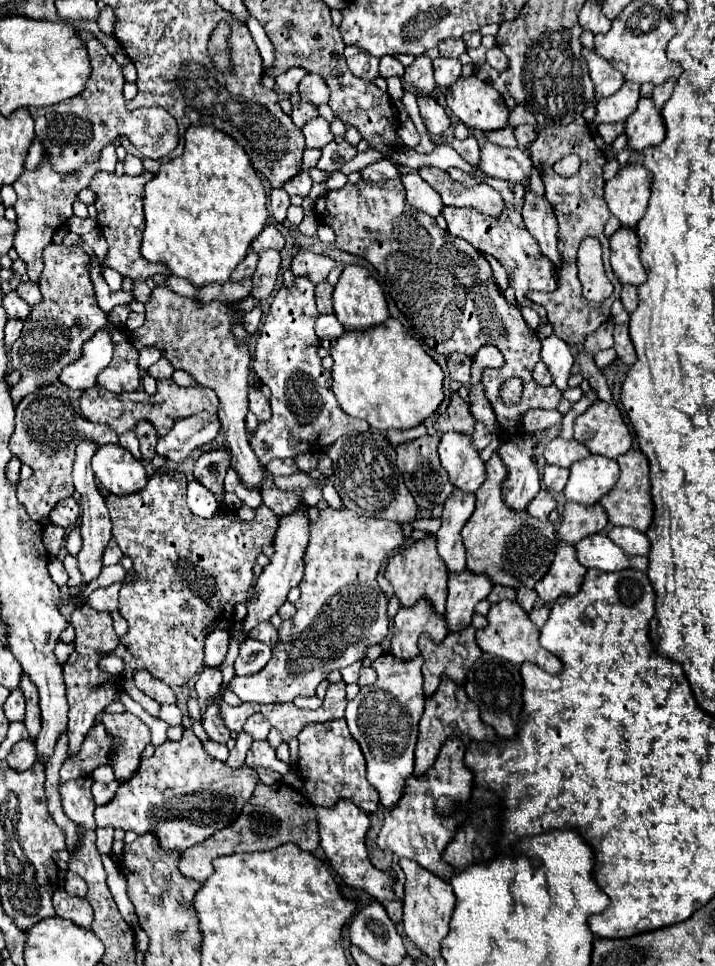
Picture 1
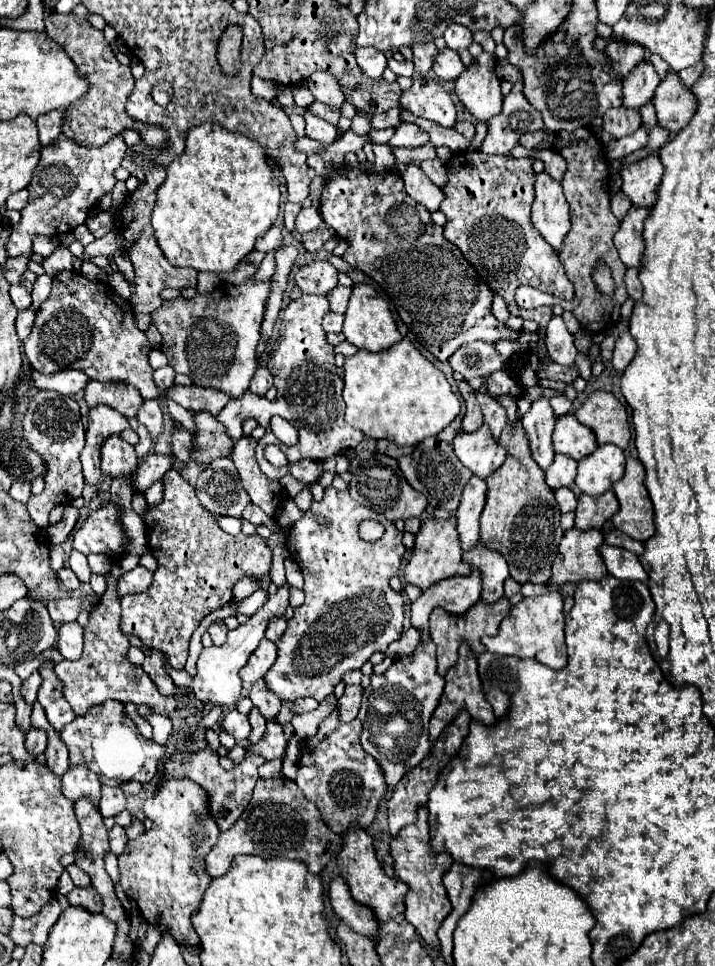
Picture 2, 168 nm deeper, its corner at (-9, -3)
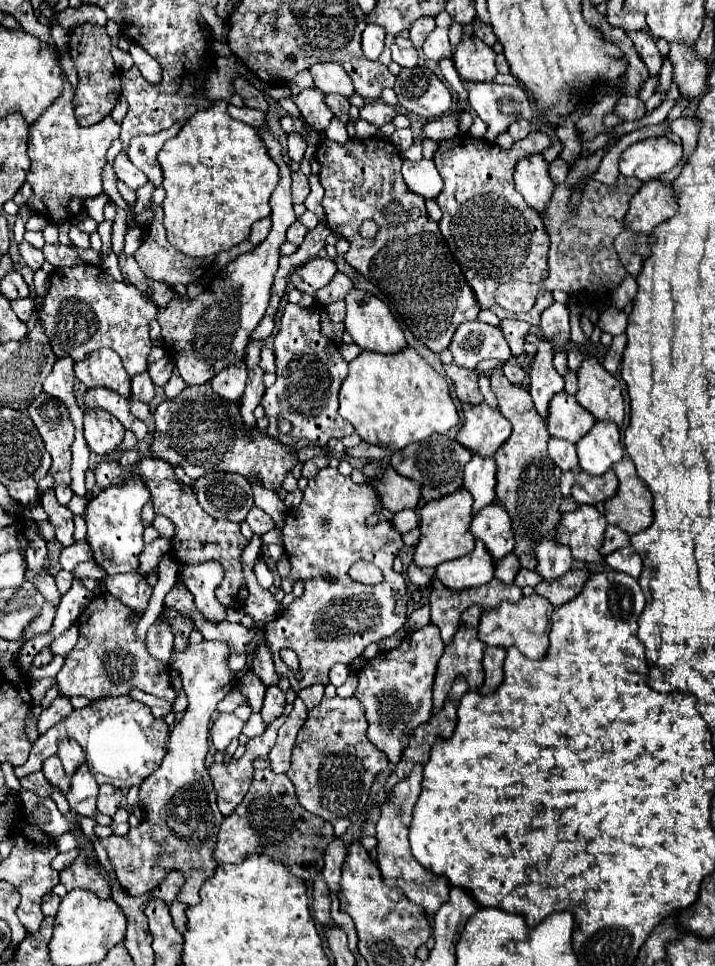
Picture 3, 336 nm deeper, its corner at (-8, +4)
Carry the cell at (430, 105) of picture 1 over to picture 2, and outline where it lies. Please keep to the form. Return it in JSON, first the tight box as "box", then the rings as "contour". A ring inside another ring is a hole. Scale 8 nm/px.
{"box":[400,77,456,129],"contour":[[[416,77],[414,85],[408,91],[402,91],[400,105],[442,127],[452,129],[456,125],[456,107],[442,83],[432,77]]]}

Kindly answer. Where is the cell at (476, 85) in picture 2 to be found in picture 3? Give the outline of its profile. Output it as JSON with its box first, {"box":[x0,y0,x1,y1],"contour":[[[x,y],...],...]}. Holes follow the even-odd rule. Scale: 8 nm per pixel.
{"box":[453,34,497,82],"contour":[[[463,34],[461,44],[455,48],[453,62],[463,80],[493,82],[497,76],[495,52],[475,34]]]}

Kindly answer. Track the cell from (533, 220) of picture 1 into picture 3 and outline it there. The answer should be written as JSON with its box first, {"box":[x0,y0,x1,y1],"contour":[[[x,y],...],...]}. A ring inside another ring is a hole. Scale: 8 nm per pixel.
{"box":[515,154,555,212],"contour":[[[533,154],[527,158],[521,158],[515,166],[515,190],[539,212],[547,206],[547,200],[551,198],[555,184],[549,178],[549,164],[541,154]]]}

